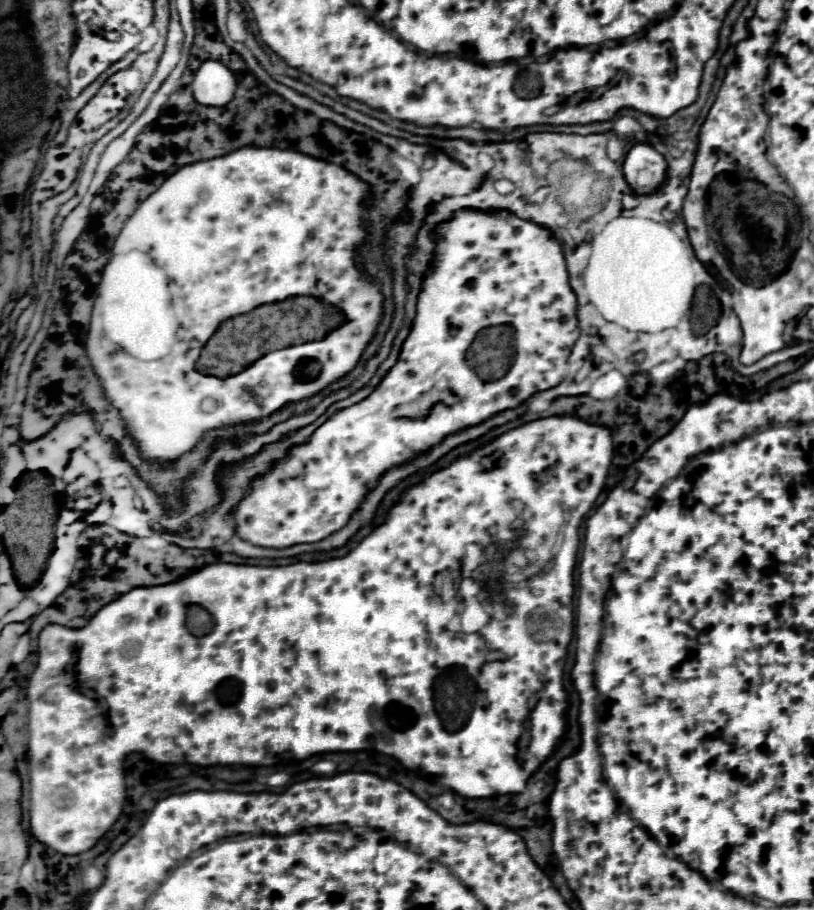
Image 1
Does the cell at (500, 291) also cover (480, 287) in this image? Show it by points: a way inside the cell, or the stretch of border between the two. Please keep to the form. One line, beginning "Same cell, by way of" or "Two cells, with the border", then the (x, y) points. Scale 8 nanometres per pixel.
Same cell, by way of (491, 296)

